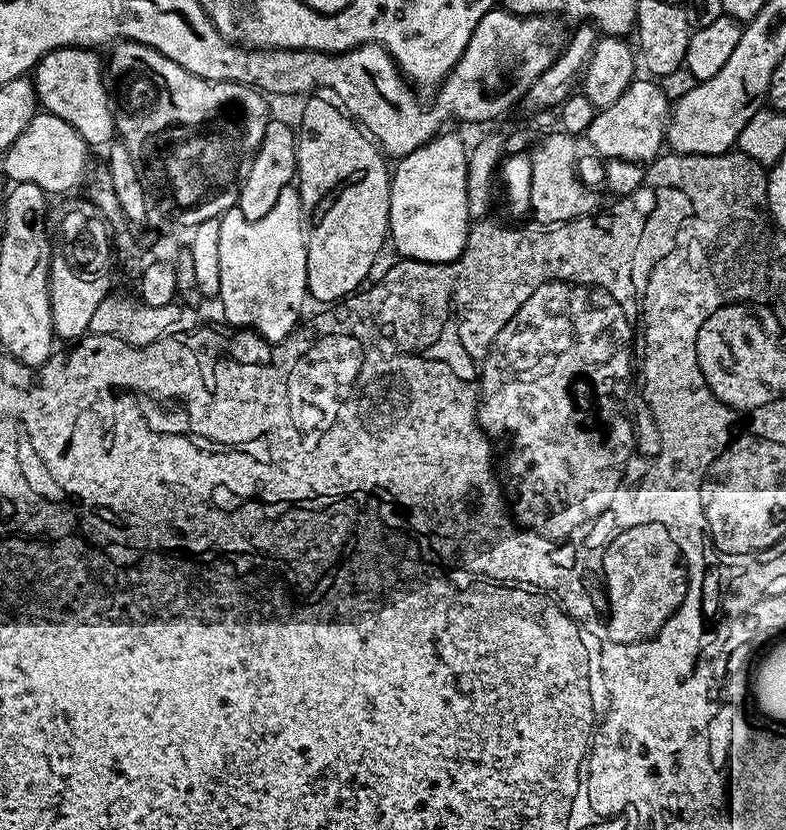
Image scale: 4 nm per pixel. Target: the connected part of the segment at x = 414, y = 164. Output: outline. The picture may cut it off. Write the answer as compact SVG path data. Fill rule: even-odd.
M446 133L434 136L418 150L401 157L393 167L389 241L393 251L403 259L445 264L456 260L465 248L472 225L466 198L469 155L456 135Z

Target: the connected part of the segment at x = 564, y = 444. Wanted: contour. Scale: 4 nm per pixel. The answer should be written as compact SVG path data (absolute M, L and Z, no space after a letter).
M547 280L542 286L532 289L532 293L516 308L514 318L498 330L492 339L482 361L484 373L478 379L478 407L476 419L489 437L508 435L512 439L512 449L508 452L508 476L516 483L516 512L514 520L517 525L528 530L535 530L541 536L559 542L563 536L571 534L583 524L591 525L614 502L616 491L624 479L624 469L634 455L634 424L624 413L624 399L628 396L628 379L634 376L634 329L626 318L624 307L604 288L590 284L570 284L567 280Z

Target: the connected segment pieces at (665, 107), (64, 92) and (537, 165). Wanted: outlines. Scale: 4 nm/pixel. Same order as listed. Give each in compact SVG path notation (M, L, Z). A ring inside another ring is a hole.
M634 79L616 102L599 109L586 133L586 140L592 143L593 150L608 160L604 168L612 172L608 176L608 188L612 192L618 191L624 180L624 188L628 191L625 193L635 193L639 189L636 187L645 183L648 165L656 161L666 144L670 101L655 79L643 79Z
M59 48L46 53L34 69L39 107L52 116L70 122L70 126L78 130L89 146L107 145L113 139L112 104L108 101L108 88L104 85L106 68L100 65L96 54L91 48Z
M555 130L536 149L531 149L533 178L530 191L530 216L540 226L565 224L579 216L593 215L601 207L600 196L587 188L576 173L577 141L563 130Z

